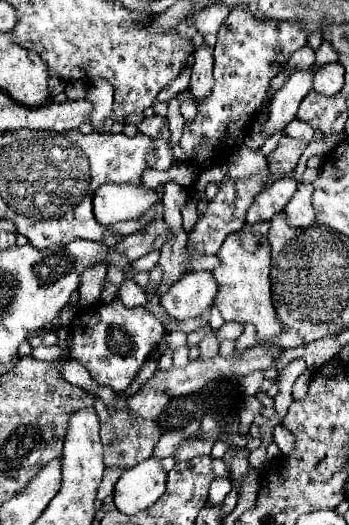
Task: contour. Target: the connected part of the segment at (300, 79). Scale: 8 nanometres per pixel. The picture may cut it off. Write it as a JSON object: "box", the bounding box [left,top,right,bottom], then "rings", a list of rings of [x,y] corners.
{"box":[264,69,312,135],"rings":[[[308,69],[294,71],[288,77],[288,81],[284,83],[284,87],[274,93],[274,97],[270,101],[270,109],[268,109],[270,117],[264,123],[264,131],[268,135],[282,131],[296,117],[300,101],[310,91],[312,91],[312,71],[308,71]]]}

